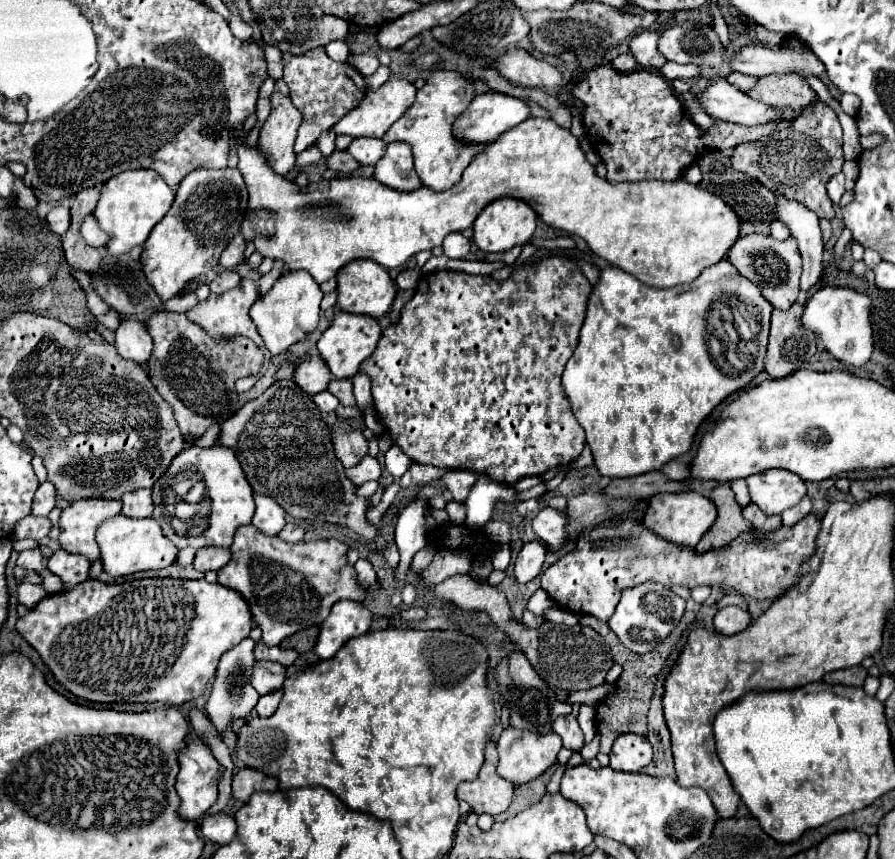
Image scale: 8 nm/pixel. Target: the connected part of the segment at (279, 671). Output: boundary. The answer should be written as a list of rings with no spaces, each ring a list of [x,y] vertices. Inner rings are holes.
[[[255,660],[249,684],[259,692],[259,696],[269,694],[273,690],[281,690],[283,680],[285,680],[285,666],[277,662]]]

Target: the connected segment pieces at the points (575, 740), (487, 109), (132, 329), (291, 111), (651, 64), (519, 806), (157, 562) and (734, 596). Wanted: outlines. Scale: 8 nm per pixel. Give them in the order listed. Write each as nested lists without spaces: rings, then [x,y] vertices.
[[[567,714],[567,716],[557,716],[555,724],[553,724],[553,732],[561,736],[563,740],[563,746],[565,748],[571,748],[571,750],[581,750],[583,746],[583,732],[577,724],[577,718],[573,714]]]
[[[485,92],[473,98],[473,102],[469,104],[469,108],[463,112],[463,116],[459,116],[459,120],[455,122],[455,136],[463,138],[469,144],[479,144],[479,142],[493,142],[495,138],[499,138],[503,132],[511,130],[513,126],[517,126],[519,122],[527,120],[531,116],[529,106],[515,98],[515,96],[507,96],[501,92]]]
[[[125,320],[115,330],[115,346],[123,358],[143,364],[151,356],[153,340],[141,322]]]
[[[275,80],[275,90],[271,92],[271,114],[261,126],[259,148],[265,156],[269,156],[271,166],[279,174],[287,174],[295,166],[297,154],[293,150],[293,144],[301,120],[301,112],[289,100],[289,88],[285,80]]]
[[[645,30],[641,34],[637,34],[629,48],[635,56],[635,60],[639,62],[639,66],[643,68],[661,68],[667,60],[663,60],[663,54],[657,50],[657,40],[659,40],[659,32],[655,30]]]
[[[539,776],[539,780],[531,780],[531,784],[521,784],[515,786],[515,794],[513,794],[513,802],[507,808],[507,812],[501,812],[499,816],[495,816],[495,822],[503,822],[515,814],[519,814],[521,810],[533,806],[535,802],[541,800],[541,796],[545,794],[545,786],[549,780],[543,780],[543,776]]]
[[[123,514],[113,516],[111,520],[105,520],[97,528],[97,544],[101,552],[101,562],[103,570],[117,578],[133,572],[143,572],[143,570],[161,570],[165,566],[171,566],[177,558],[177,548],[163,536],[159,524],[153,518],[127,518]]]
[[[729,592],[729,594],[725,594],[725,596],[717,602],[717,608],[725,608],[725,606],[739,606],[742,609],[747,609],[747,601],[741,594]]]

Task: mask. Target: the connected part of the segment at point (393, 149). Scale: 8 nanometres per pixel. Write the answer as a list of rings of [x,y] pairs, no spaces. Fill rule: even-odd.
[[[391,142],[387,146],[383,158],[375,164],[373,178],[401,192],[413,192],[423,186],[413,168],[413,154],[407,142]]]

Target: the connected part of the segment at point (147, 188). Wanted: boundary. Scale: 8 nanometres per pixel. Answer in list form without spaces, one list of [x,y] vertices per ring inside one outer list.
[[[127,170],[127,172],[119,172],[117,176],[109,178],[103,188],[101,188],[101,198],[97,202],[97,208],[95,208],[95,218],[99,222],[99,228],[103,232],[109,234],[109,242],[105,246],[107,254],[109,256],[119,256],[121,252],[129,252],[131,248],[135,246],[143,246],[151,228],[167,214],[167,210],[171,208],[173,204],[173,196],[175,196],[175,190],[155,172],[155,170]]]

